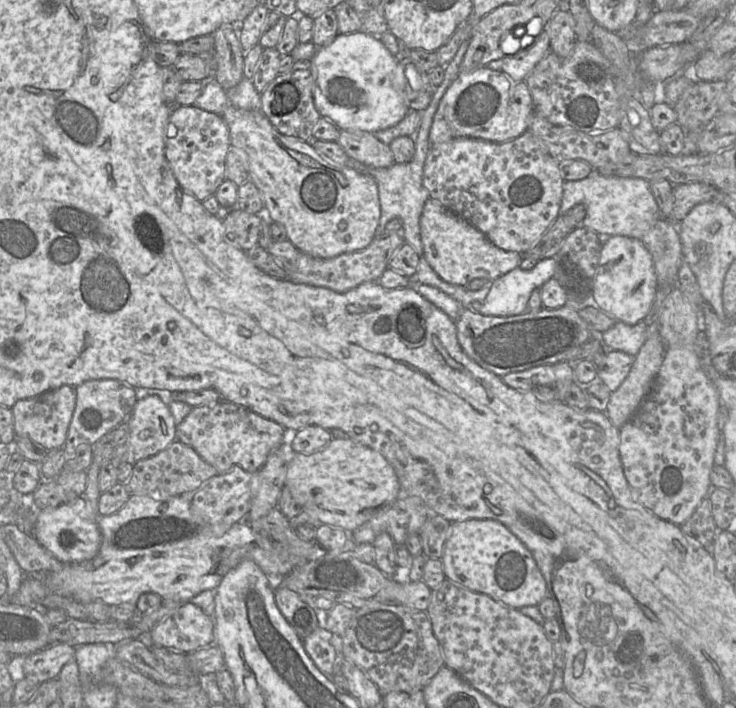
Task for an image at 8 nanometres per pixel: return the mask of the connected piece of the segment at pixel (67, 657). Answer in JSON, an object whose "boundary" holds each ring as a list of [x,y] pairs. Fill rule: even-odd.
{"boundary":[[[66,643],[48,645],[42,650],[26,656],[23,665],[24,675],[40,684],[56,679],[63,666],[75,659],[75,651],[75,647]]]}

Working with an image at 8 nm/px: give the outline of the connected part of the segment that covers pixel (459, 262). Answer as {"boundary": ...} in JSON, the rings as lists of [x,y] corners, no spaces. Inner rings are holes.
{"boundary":[[[431,197],[425,202],[420,218],[420,237],[427,262],[451,284],[465,286],[476,278],[493,281],[519,267],[522,260],[520,253],[498,248],[469,221]]]}

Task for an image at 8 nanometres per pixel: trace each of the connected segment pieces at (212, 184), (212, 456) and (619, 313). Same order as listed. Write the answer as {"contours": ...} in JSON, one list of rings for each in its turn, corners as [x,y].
{"contours":[[[[195,105],[171,109],[165,129],[165,157],[179,185],[200,202],[215,194],[226,179],[226,157],[231,141],[221,115]]],[[[221,400],[213,404],[193,407],[184,420],[177,425],[176,440],[192,447],[218,474],[234,467],[248,472],[256,472],[265,463],[268,456],[283,444],[285,428],[243,406]]],[[[614,235],[603,240],[591,288],[591,300],[599,309],[616,321],[637,324],[649,312],[656,290],[652,255],[639,239]]]]}

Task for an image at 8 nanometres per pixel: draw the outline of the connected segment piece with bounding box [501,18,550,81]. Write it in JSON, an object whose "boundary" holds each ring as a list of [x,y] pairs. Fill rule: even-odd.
{"boundary":[[[533,18],[523,26],[524,32],[516,36],[525,47],[501,59],[501,70],[516,81],[525,81],[527,75],[550,51],[549,22],[542,27],[540,21],[539,18]]]}

